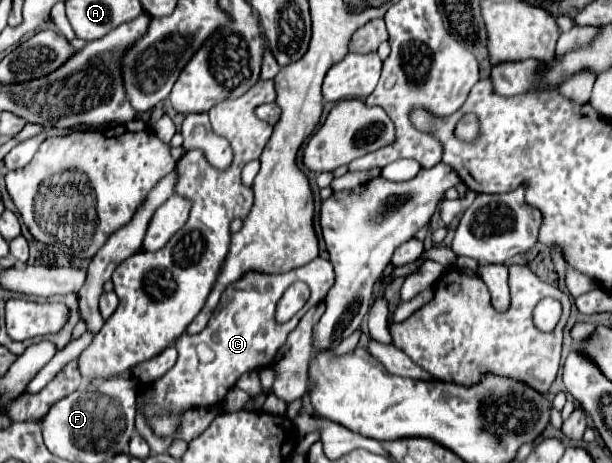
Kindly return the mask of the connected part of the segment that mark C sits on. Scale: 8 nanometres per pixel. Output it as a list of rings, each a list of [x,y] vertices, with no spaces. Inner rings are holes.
[[[316,257],[304,267],[296,267],[288,273],[256,273],[248,271],[244,277],[240,277],[236,283],[226,287],[222,293],[222,299],[212,313],[208,325],[198,335],[180,335],[174,341],[174,347],[178,351],[178,359],[170,371],[166,371],[160,379],[156,379],[152,385],[142,387],[136,397],[136,409],[144,415],[148,421],[148,427],[158,437],[176,437],[180,429],[180,419],[184,411],[196,409],[196,407],[216,407],[222,405],[226,393],[234,387],[236,379],[242,373],[258,371],[272,365],[272,357],[276,357],[276,349],[284,345],[288,339],[288,333],[298,325],[302,315],[320,303],[328,289],[334,285],[334,269],[328,259]],[[296,281],[304,281],[310,287],[310,299],[306,305],[284,325],[278,325],[274,321],[274,309],[280,301],[282,293]],[[206,345],[212,353],[212,361],[202,361],[198,355],[198,349]]]

